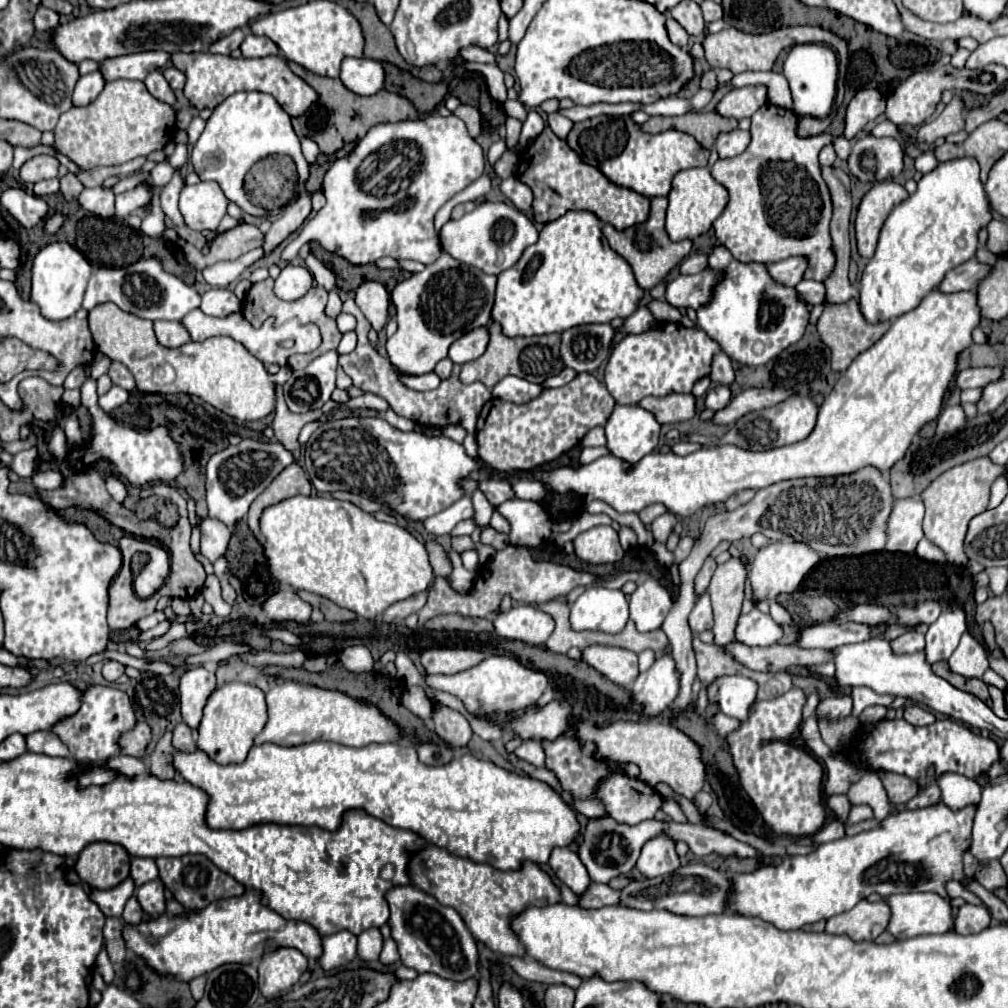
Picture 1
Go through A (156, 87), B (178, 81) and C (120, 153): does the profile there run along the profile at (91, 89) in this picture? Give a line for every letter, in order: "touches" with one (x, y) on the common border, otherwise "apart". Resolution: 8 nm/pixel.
A: apart
B: apart
C: touches (93, 100)

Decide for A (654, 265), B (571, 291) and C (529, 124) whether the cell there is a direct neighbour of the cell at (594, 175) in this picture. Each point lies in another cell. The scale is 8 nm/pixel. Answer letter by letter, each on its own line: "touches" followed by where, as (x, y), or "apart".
A: touches (632, 225)
B: touches (576, 210)
C: touches (534, 139)

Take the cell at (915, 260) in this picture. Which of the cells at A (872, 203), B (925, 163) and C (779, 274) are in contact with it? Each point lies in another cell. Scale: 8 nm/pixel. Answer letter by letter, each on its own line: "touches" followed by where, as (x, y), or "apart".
A: touches (883, 224)
B: touches (931, 170)
C: apart

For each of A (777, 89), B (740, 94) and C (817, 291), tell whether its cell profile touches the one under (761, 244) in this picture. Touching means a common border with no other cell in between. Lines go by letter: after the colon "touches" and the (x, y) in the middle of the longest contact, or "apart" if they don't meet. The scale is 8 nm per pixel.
A: touches (779, 106)
B: touches (759, 108)
C: touches (814, 279)

